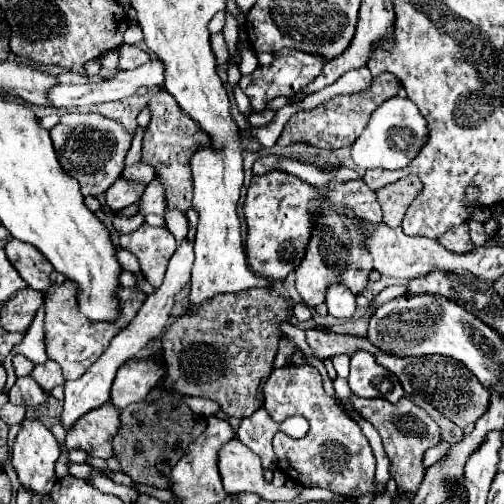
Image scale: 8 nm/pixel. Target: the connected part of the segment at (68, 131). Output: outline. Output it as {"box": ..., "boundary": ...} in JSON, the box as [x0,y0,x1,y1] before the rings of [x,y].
{"box":[49,114,131,196],"boundary":[[[67,114],[49,130],[63,170],[81,184],[85,196],[103,194],[123,172],[123,160],[131,146],[129,132],[101,114]]]}

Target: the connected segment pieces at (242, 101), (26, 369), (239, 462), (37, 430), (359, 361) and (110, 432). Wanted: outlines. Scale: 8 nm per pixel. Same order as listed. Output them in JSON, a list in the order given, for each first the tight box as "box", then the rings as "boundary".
[{"box":[235,86,253,120],"boundary":[[[239,86],[235,88],[235,102],[237,102],[237,108],[239,108],[239,112],[241,112],[241,116],[247,120],[251,114],[253,114],[253,110],[251,110],[251,104],[249,104],[249,98],[239,90]]]},{"box":[13,354,33,376],"boundary":[[[15,354],[13,356],[13,368],[15,368],[15,374],[17,376],[27,376],[31,370],[33,370],[33,362],[27,360],[23,354]]]},{"box":[219,440,301,502],"boundary":[[[231,440],[219,452],[219,472],[227,494],[253,492],[263,500],[293,502],[301,492],[299,483],[276,488],[267,482],[259,456],[239,440]]]},{"box":[13,418,61,494],"boundary":[[[25,418],[21,422],[19,434],[13,442],[13,466],[19,474],[19,482],[33,490],[35,494],[49,494],[53,484],[55,484],[55,462],[61,454],[61,446],[55,440],[55,436],[51,434],[51,430],[37,418]]]},{"box":[347,350,405,404],"boundary":[[[355,350],[349,354],[349,360],[351,374],[347,380],[353,394],[361,398],[385,398],[393,404],[405,396],[397,376],[385,370],[367,350]]]},{"box":[65,404,119,458],"boundary":[[[103,404],[101,408],[95,408],[93,412],[87,412],[77,420],[73,426],[73,432],[67,434],[65,446],[68,449],[85,450],[99,458],[111,458],[111,440],[117,434],[119,428],[119,410],[113,408],[113,404]]]}]

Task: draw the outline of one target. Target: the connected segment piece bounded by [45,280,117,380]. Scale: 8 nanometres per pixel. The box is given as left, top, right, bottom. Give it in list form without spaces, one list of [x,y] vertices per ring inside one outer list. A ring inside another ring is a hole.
[[[65,280],[63,284],[53,284],[45,296],[47,296],[47,310],[45,310],[45,348],[47,356],[55,360],[61,370],[65,380],[77,380],[83,376],[89,366],[105,352],[109,346],[113,334],[117,334],[117,328],[113,324],[91,324],[77,312],[77,302],[75,302],[77,288]]]

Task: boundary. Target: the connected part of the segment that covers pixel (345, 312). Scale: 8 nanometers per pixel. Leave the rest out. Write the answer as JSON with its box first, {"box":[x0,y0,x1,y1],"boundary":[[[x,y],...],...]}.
{"box":[325,284,357,320],"boundary":[[[335,284],[333,288],[329,288],[325,304],[329,308],[329,314],[335,316],[335,318],[341,318],[341,320],[353,318],[355,308],[357,308],[355,296],[341,284]]]}

